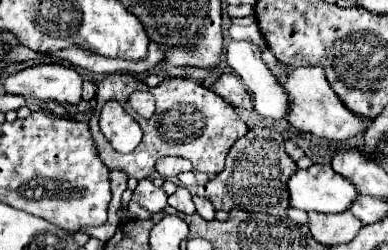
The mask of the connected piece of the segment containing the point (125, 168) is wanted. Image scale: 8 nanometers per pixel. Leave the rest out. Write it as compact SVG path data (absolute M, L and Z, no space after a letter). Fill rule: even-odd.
M109 74L99 82L97 108L95 108L95 114L91 116L89 130L93 132L93 138L97 142L99 156L103 160L103 164L109 170L121 170L127 176L137 178L137 180L151 178L155 174L155 162L163 156L181 156L181 158L191 160L193 168L199 172L219 174L221 168L225 166L225 156L227 156L229 148L233 146L233 142L249 132L247 124L237 116L235 106L225 102L211 88L205 88L193 80L187 80L187 78L165 78L159 86L149 88L141 80L133 78L131 74ZM135 90L147 90L155 96L157 108L149 120L135 114L127 104L129 94ZM107 100L121 102L127 108L127 112L139 122L139 126L143 130L143 140L133 150L133 154L119 154L115 150L111 150L111 144L105 140L105 136L101 134L101 130L97 126L99 110Z

